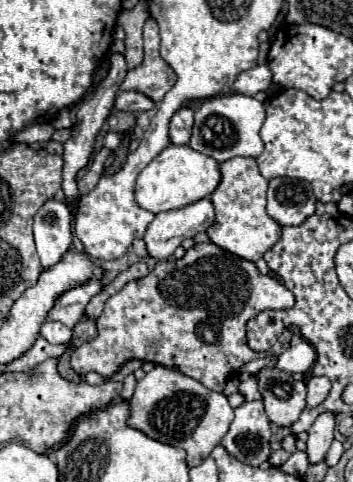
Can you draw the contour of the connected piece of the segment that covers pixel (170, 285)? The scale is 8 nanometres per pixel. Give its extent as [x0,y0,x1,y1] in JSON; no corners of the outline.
[72,243,294,391]

